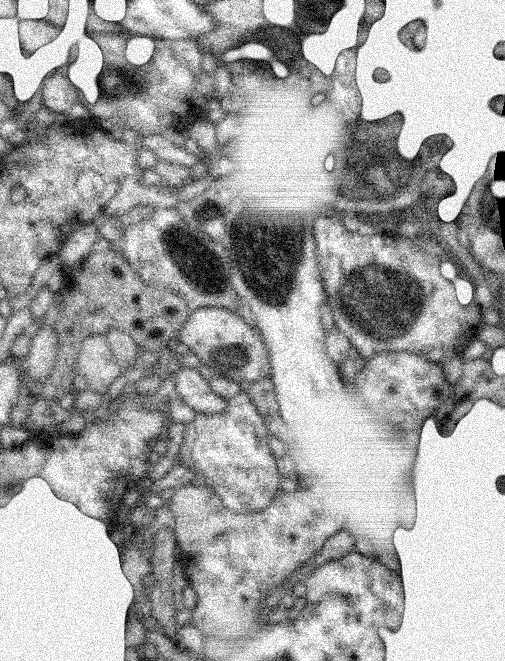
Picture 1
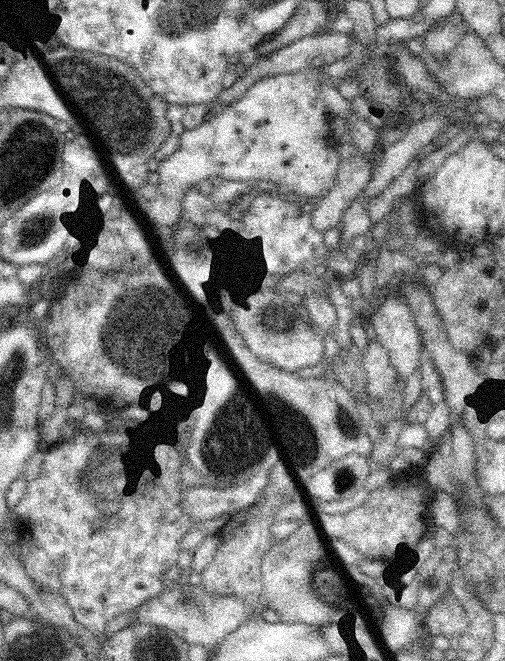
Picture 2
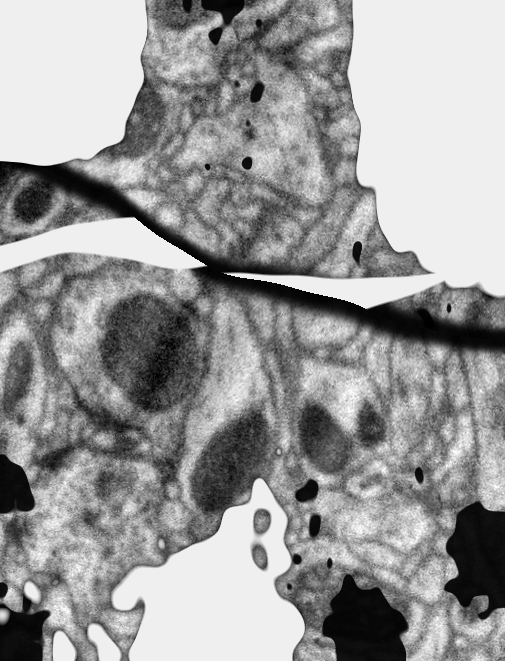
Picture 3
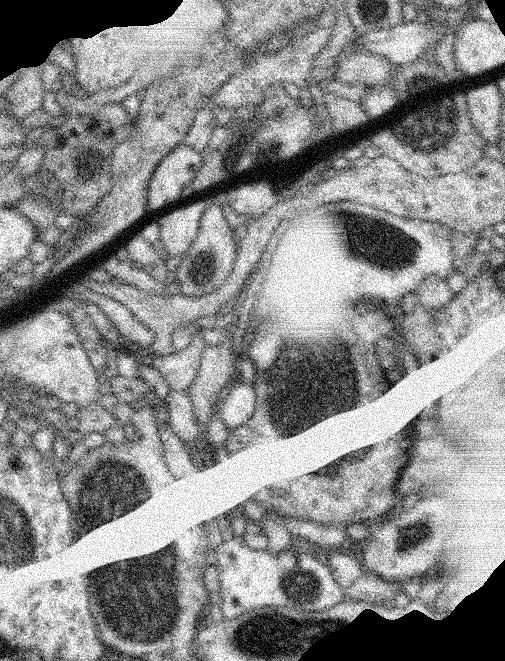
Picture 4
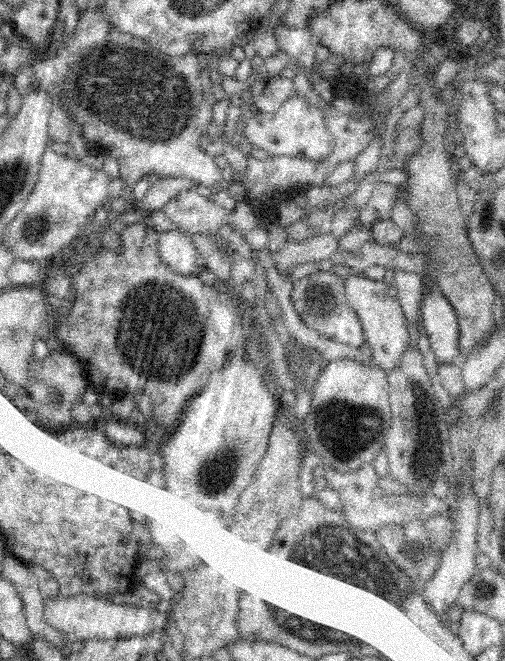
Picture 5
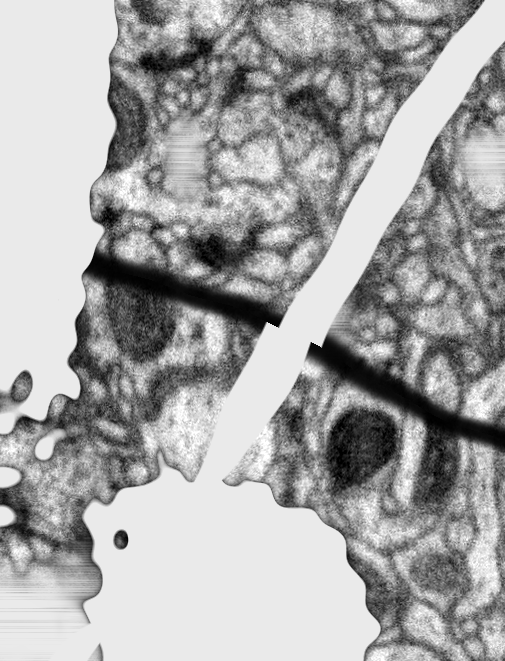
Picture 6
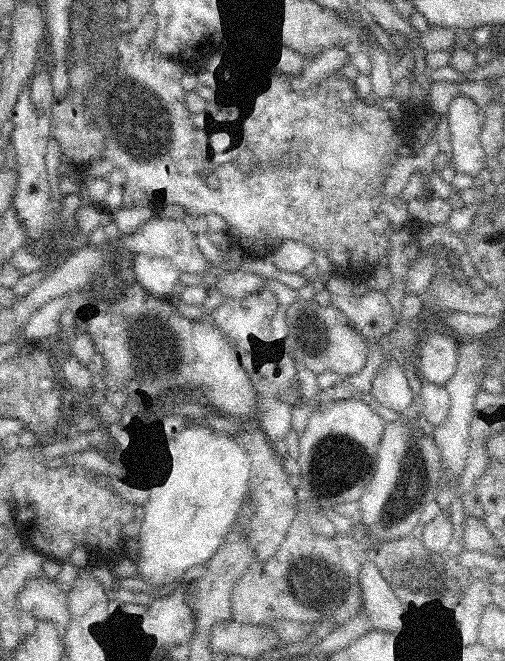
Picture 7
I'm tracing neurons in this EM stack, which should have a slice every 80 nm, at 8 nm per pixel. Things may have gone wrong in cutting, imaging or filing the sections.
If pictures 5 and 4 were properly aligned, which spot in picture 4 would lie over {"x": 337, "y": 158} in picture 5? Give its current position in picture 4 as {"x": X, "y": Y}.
{"x": 61, "y": 306}

